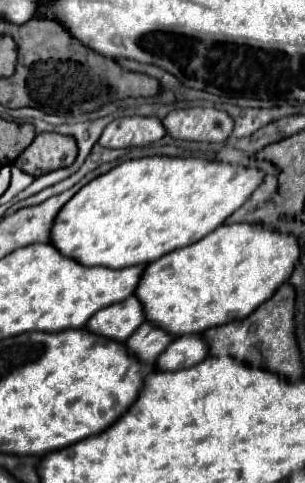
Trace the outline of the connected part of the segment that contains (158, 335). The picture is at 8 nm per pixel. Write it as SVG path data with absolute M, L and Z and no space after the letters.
M142 323L142 327L138 327L138 331L134 331L134 335L126 341L126 347L130 351L134 351L134 355L138 355L140 361L154 365L158 355L174 341L176 337L170 335L168 331L156 327L154 323Z

